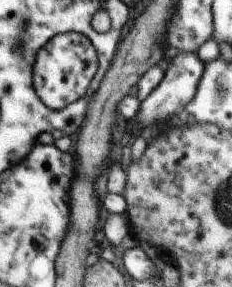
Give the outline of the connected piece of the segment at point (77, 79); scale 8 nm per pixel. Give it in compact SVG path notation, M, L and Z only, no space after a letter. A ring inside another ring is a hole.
M76 31L57 33L37 52L32 69L36 94L49 109L63 109L87 93L98 66L97 52L88 37Z

